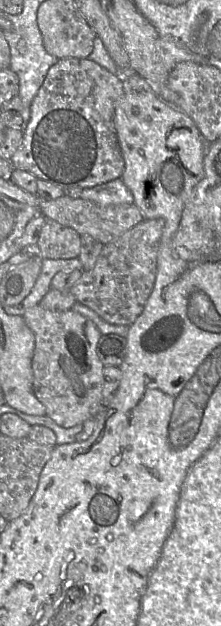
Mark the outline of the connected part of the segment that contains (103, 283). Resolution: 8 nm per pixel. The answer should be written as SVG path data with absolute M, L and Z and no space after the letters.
M163 218L144 219L138 224L136 224L134 227L132 227L131 229L124 232L122 235L120 235L115 240L107 244L104 244L102 251L100 252L94 267L89 271L84 271L82 269L82 275L80 279L69 290L75 297L76 301L80 302L81 304L95 311L103 320L105 320L106 322L110 324L130 326L143 311L146 301L153 289L155 278L156 278L156 273L157 273L158 250L160 246L160 240L161 240L164 225L165 225L165 221Z

